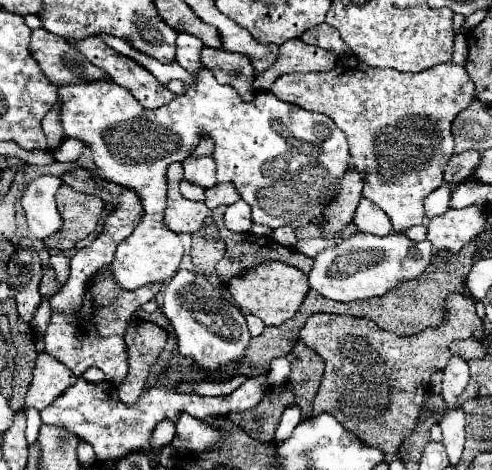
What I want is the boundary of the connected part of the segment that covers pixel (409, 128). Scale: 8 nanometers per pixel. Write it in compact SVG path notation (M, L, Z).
M346 54L340 56L336 66L328 72L280 76L272 84L272 92L284 102L296 104L304 110L322 112L336 122L336 126L348 138L352 156L350 164L362 174L364 196L390 216L394 232L402 232L414 224L422 224L426 196L444 182L444 166L454 154L454 138L450 126L454 116L472 102L474 82L470 80L464 66L458 66L454 62L438 64L418 74L404 74L398 70L366 66L354 54Z

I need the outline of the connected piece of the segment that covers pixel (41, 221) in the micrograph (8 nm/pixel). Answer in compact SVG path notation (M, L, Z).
M40 176L38 180L30 182L22 194L22 206L26 210L30 232L38 240L46 240L62 230L62 216L58 214L54 202L54 194L60 184L62 180L56 176Z

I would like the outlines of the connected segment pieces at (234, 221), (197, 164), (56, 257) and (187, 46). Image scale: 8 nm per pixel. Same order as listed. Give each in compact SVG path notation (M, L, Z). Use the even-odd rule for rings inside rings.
M238 200L236 204L230 204L226 214L224 214L224 224L226 224L228 230L238 232L238 234L250 232L250 226L254 224L250 206L244 200Z
M188 156L183 162L184 178L200 188L210 188L216 184L216 164L212 156L194 158Z
M52 252L50 264L52 264L52 268L56 270L58 284L66 284L68 274L70 274L70 258L68 258L64 252Z
M180 32L180 34L178 34L178 40L176 40L176 48L178 48L176 61L182 64L183 68L192 70L192 72L200 69L200 66L198 66L198 64L200 64L200 50L202 50L200 40L196 40L196 38L190 36L190 34Z

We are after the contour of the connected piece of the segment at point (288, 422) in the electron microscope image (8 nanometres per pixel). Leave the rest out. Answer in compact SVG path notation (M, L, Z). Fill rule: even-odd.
M292 404L284 410L282 414L282 420L278 424L278 430L276 430L276 436L274 436L274 442L280 442L284 438L288 438L292 434L292 430L296 428L296 424L300 422L300 406L298 404Z

